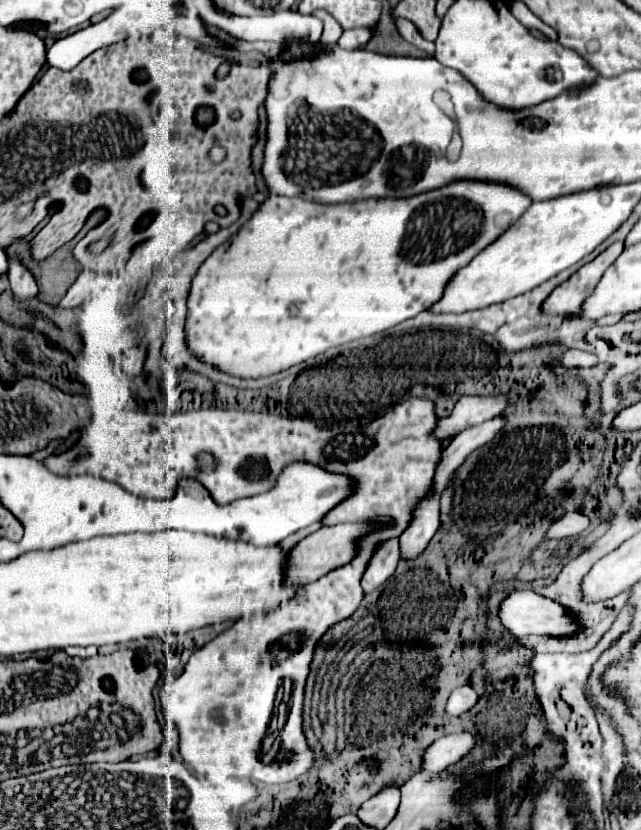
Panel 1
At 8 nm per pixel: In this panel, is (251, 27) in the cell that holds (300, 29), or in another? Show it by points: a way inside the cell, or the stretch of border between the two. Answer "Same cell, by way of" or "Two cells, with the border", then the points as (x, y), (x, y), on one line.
Same cell, by way of (276, 25)

